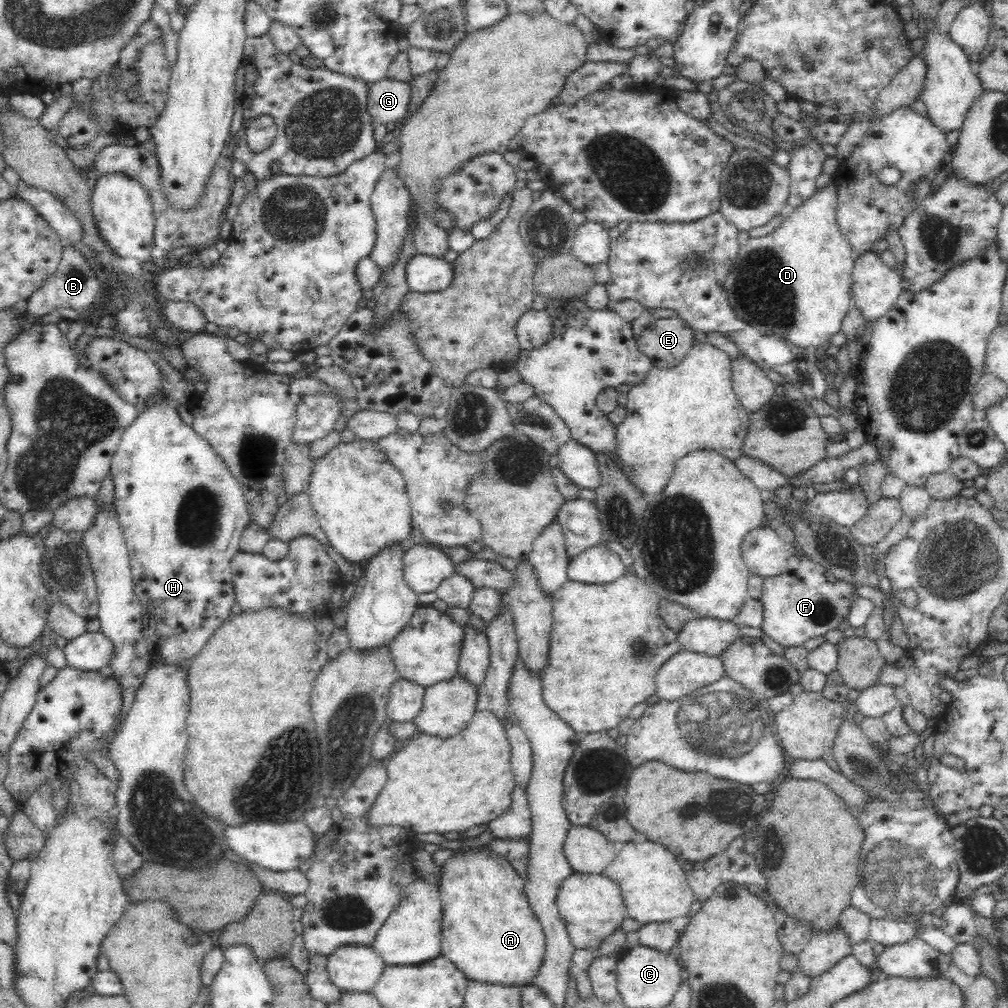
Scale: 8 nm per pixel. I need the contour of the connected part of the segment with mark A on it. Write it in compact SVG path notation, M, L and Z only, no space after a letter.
M486 846L456 853L442 868L438 885L444 920L442 956L452 960L468 980L517 987L530 984L539 973L545 955L545 935L529 906L525 882L506 859Z

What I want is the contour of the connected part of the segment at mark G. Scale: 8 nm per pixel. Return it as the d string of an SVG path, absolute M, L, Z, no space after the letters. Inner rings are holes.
M388 78L373 82L368 88L368 114L374 124L398 124L409 114L410 85Z

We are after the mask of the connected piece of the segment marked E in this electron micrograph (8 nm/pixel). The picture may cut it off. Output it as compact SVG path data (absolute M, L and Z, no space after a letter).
M679 317L658 318L637 336L638 350L650 357L652 366L672 368L682 362L695 341L695 332Z

